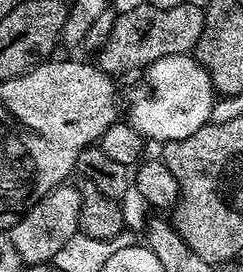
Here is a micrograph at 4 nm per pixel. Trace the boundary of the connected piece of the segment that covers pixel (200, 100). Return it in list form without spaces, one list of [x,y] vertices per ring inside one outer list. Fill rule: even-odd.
[[[192,55],[159,58],[159,62],[150,64],[144,69],[143,76],[146,76],[146,80],[142,82],[141,88],[134,90],[133,97],[129,100],[129,124],[137,131],[134,133],[138,137],[149,142],[158,140],[158,145],[163,146],[167,142],[191,138],[195,130],[210,123],[212,116],[209,115],[213,112],[213,99],[215,99],[213,83],[205,67],[197,63]]]

